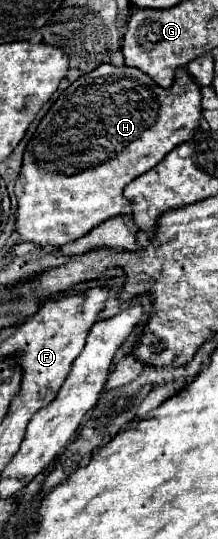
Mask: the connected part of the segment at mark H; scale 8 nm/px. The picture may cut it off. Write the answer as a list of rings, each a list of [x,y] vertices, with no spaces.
[[[100,65],[96,71],[88,73],[88,75],[82,75],[78,81],[74,81],[54,103],[52,107],[48,109],[48,113],[44,115],[44,119],[40,121],[40,125],[36,127],[32,139],[28,141],[26,145],[26,151],[24,151],[24,163],[22,163],[22,169],[20,169],[20,175],[16,179],[16,199],[18,199],[18,211],[16,211],[16,233],[18,233],[18,243],[24,243],[24,241],[30,241],[34,245],[40,245],[40,247],[62,247],[66,243],[72,243],[76,239],[80,239],[82,235],[86,235],[88,231],[92,231],[96,225],[104,223],[106,219],[112,219],[116,215],[122,215],[122,209],[128,203],[128,199],[122,195],[122,189],[132,181],[136,179],[138,175],[150,171],[156,163],[160,163],[176,145],[180,145],[184,139],[190,139],[198,127],[198,121],[202,117],[202,107],[200,107],[200,87],[194,83],[194,79],[188,75],[186,69],[180,69],[176,71],[176,79],[174,79],[174,85],[170,89],[162,89],[158,87],[146,73],[134,69],[134,67],[114,67],[114,65]]]

